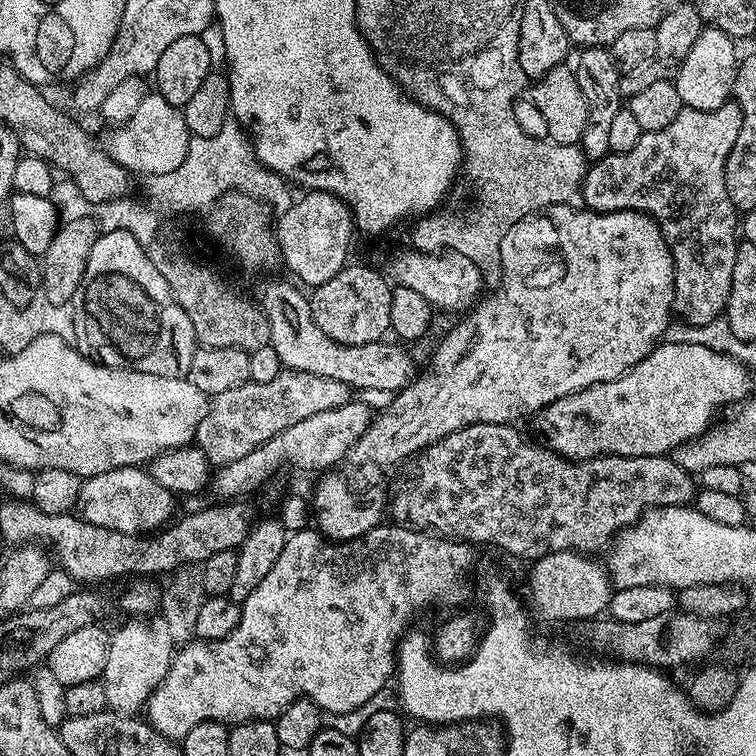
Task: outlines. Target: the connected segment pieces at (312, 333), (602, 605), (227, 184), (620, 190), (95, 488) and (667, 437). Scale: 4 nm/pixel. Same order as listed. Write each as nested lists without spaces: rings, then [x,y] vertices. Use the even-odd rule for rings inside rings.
[[[288,280],[270,281],[258,297],[260,308],[268,319],[268,343],[285,369],[334,378],[334,382],[347,384],[352,390],[369,388],[372,392],[387,394],[400,392],[412,383],[418,369],[412,365],[412,356],[403,348],[403,343],[388,344],[389,341],[383,339],[365,344],[339,344],[334,338],[326,338],[314,322],[309,297],[305,293],[303,296],[299,292],[301,289]]]
[[[555,552],[546,554],[542,558],[531,561],[528,572],[528,600],[532,608],[544,620],[585,620],[591,622],[607,609],[612,600],[614,585],[612,577],[608,575],[607,567],[594,560],[591,555],[582,552]]]
[[[234,118],[224,123],[222,130],[214,134],[214,138],[191,137],[182,166],[178,166],[178,170],[162,174],[160,184],[168,188],[168,196],[163,203],[177,210],[183,210],[187,205],[193,205],[197,210],[207,210],[227,192],[253,196],[277,213],[285,212],[294,199],[289,181],[254,159],[249,137]]]
[[[729,102],[718,106],[718,110],[694,110],[685,108],[670,122],[670,126],[665,126],[663,130],[654,130],[653,132],[644,132],[642,138],[630,150],[625,152],[613,152],[603,156],[600,160],[595,161],[589,167],[587,174],[584,175],[584,181],[580,186],[579,199],[582,201],[585,209],[594,212],[641,212],[649,216],[656,225],[662,230],[662,234],[668,240],[668,249],[674,258],[674,302],[672,303],[675,315],[683,323],[694,327],[706,326],[708,322],[723,317],[728,307],[730,298],[730,282],[734,278],[734,262],[736,261],[736,250],[738,247],[738,210],[730,202],[730,194],[726,186],[725,168],[726,162],[730,158],[730,150],[734,150],[734,142],[738,142],[738,130],[742,130],[742,118],[744,109],[735,102]]]
[[[137,466],[115,468],[106,470],[106,474],[87,477],[81,483],[76,508],[80,519],[88,524],[102,526],[106,530],[118,530],[122,534],[142,536],[161,531],[173,519],[172,501],[173,493],[156,482],[148,470]]]
[[[660,342],[653,347],[652,351],[646,354],[646,358],[642,358],[637,362],[629,372],[624,372],[618,378],[614,378],[605,384],[595,384],[550,402],[546,407],[535,413],[534,420],[536,420],[537,430],[540,431],[541,437],[539,436],[539,439],[553,452],[557,452],[567,460],[589,460],[595,456],[666,456],[675,453],[676,448],[682,446],[687,440],[694,440],[701,436],[703,432],[707,432],[717,419],[716,408],[724,408],[727,404],[736,406],[749,399],[753,395],[752,378],[754,378],[753,373],[742,362],[724,353],[710,350],[707,346]]]

